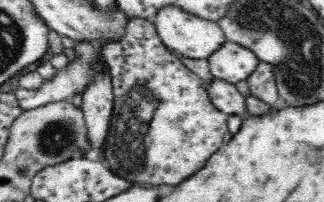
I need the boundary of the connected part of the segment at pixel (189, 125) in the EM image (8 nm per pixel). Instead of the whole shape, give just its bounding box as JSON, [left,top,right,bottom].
[101,16,228,186]

